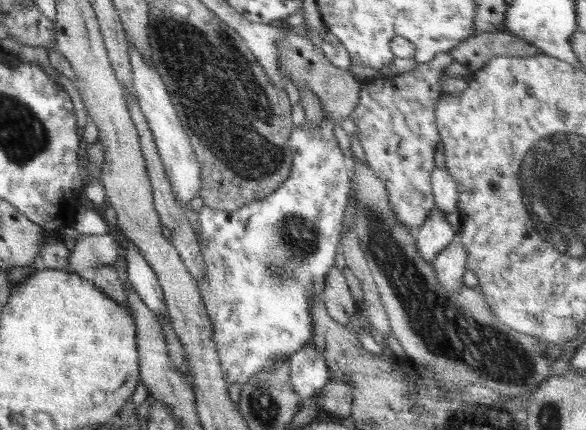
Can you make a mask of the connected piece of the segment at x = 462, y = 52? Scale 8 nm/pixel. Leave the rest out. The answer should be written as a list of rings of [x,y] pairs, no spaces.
[[[506,30],[470,35],[448,52],[454,56],[454,61],[464,65],[469,72],[479,71],[491,59],[500,56],[530,57],[542,54],[538,46]]]

